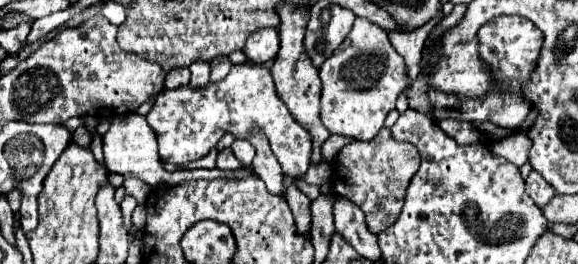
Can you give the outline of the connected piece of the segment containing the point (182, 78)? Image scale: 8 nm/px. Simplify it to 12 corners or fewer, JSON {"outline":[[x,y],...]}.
{"outline":[[188,68],[172,70],[166,76],[166,88],[186,86],[190,80]]}

